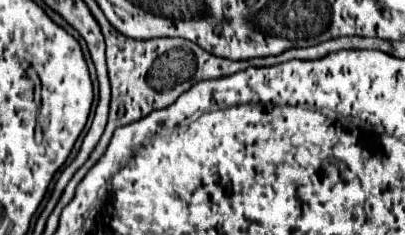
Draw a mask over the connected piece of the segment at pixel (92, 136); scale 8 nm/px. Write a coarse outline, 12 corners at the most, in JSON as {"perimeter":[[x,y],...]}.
{"perimeter":[[99,82],[93,124],[71,162],[77,170],[99,142],[109,112],[109,82]]}

